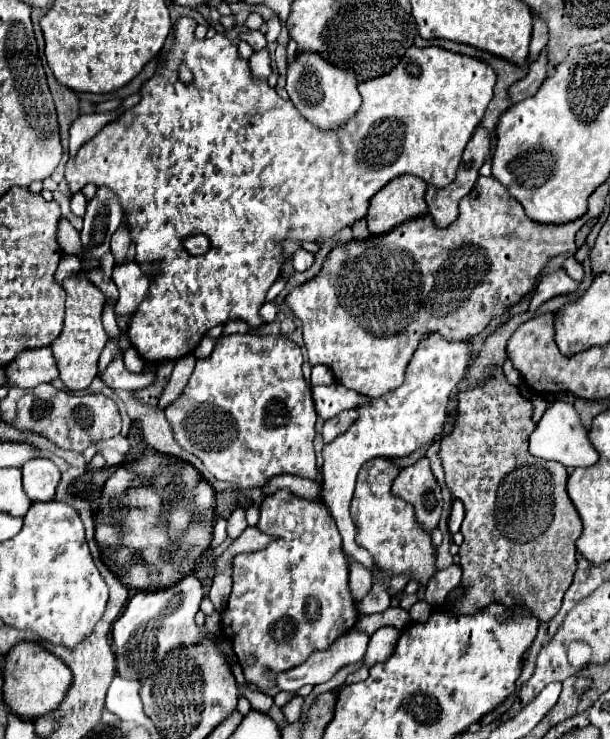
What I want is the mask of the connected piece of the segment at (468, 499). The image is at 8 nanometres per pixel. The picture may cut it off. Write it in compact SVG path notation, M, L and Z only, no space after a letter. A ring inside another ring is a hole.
M502 369L494 371L494 377L484 383L482 387L474 387L470 391L462 391L458 393L458 417L454 423L454 429L442 439L440 443L440 459L446 471L446 485L452 491L452 495L456 499L460 499L464 503L464 511L466 511L466 519L462 521L462 535L464 535L464 543L460 545L460 565L462 565L462 587L466 587L464 597L460 597L454 605L450 605L448 609L456 611L456 613L474 613L476 609L482 609L484 605L488 605L488 601L500 601L502 605L526 605L532 615L536 615L540 621L550 621L556 617L556 613L560 611L562 605L562 597L566 593L566 589L572 583L574 571L576 571L576 541L582 535L582 521L578 517L578 511L574 507L574 503L566 497L566 479L568 473L560 463L552 463L552 461L540 461L538 457L532 457L528 453L528 437L532 433L532 429L536 427L532 423L532 403L520 395L518 387L506 383Z

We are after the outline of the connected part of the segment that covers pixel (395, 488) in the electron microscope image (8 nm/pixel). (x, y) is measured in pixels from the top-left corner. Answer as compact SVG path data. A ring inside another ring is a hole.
M420 457L414 465L400 469L392 483L392 493L416 509L416 519L424 529L434 529L442 513L440 485L430 469L428 457Z

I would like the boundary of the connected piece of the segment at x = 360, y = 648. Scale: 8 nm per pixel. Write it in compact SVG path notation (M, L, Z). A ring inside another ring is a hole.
M352 629L352 631L344 633L342 637L338 637L336 645L332 645L328 651L312 653L312 657L304 665L298 665L294 669L282 671L282 673L266 671L264 675L280 691L294 693L306 683L320 685L320 683L332 679L332 675L344 665L362 661L364 653L366 653L366 645L368 645L368 635Z

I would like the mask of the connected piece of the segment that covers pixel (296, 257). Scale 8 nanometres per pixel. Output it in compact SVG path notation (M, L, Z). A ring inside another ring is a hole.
M298 249L298 251L294 251L294 253L290 255L290 263L292 263L292 267L294 267L296 271L304 271L304 269L310 267L312 255L310 255L308 251L304 251L304 249Z

